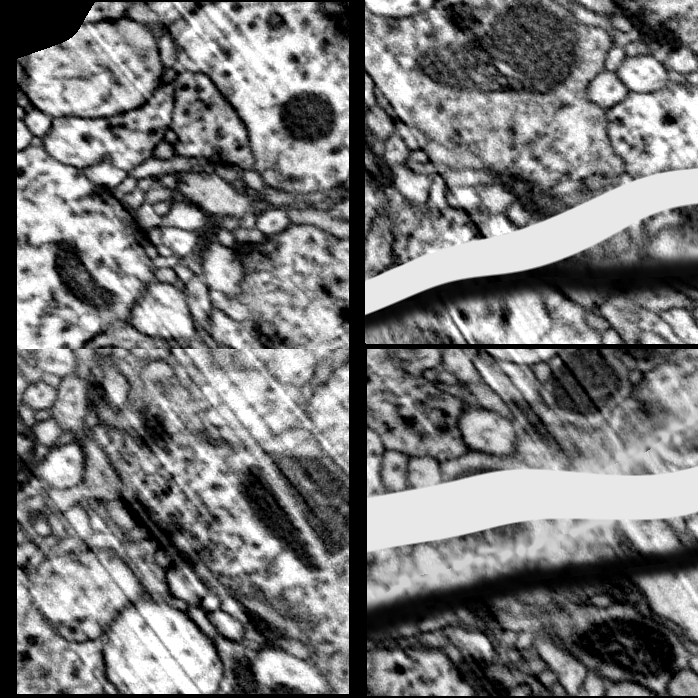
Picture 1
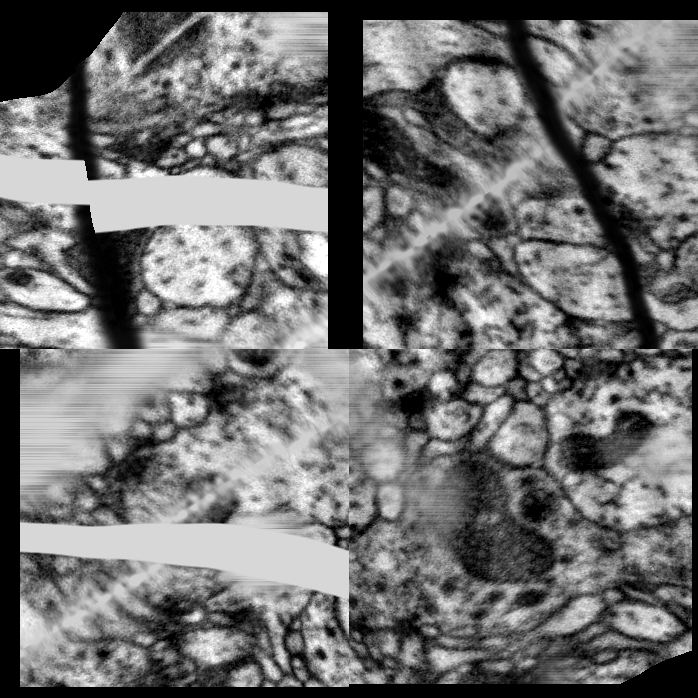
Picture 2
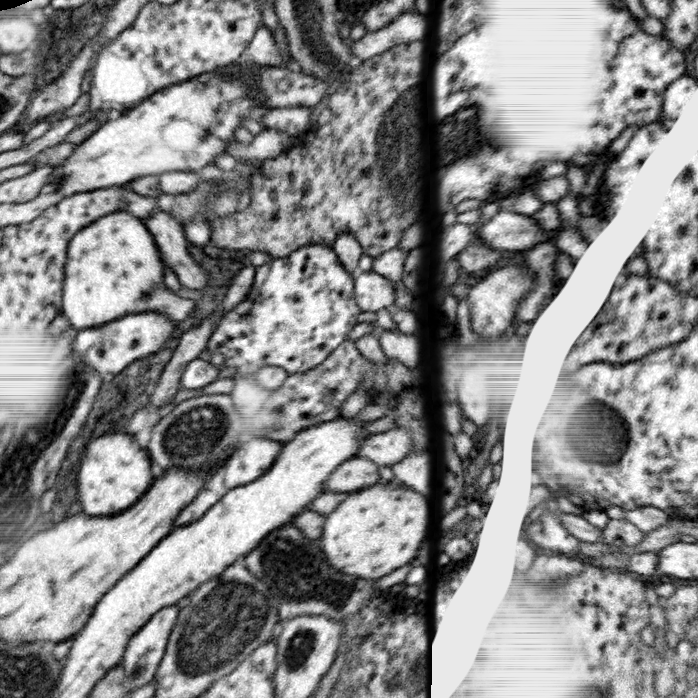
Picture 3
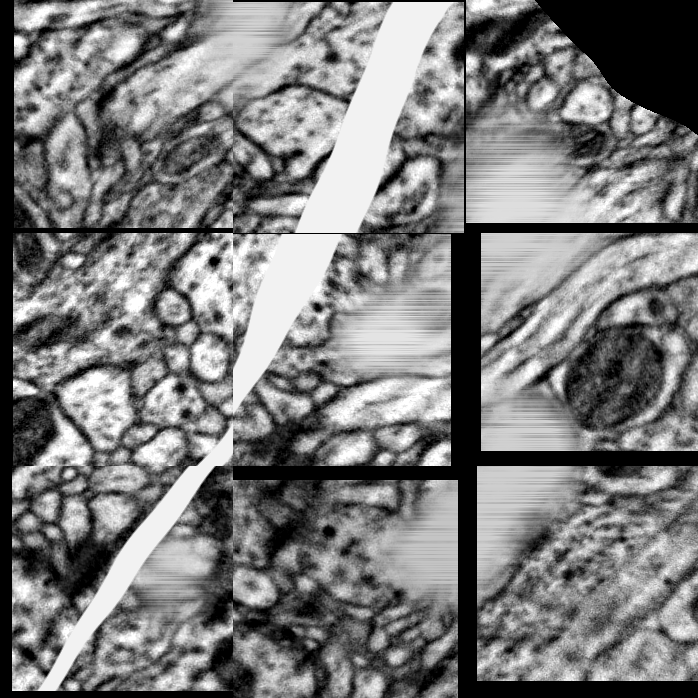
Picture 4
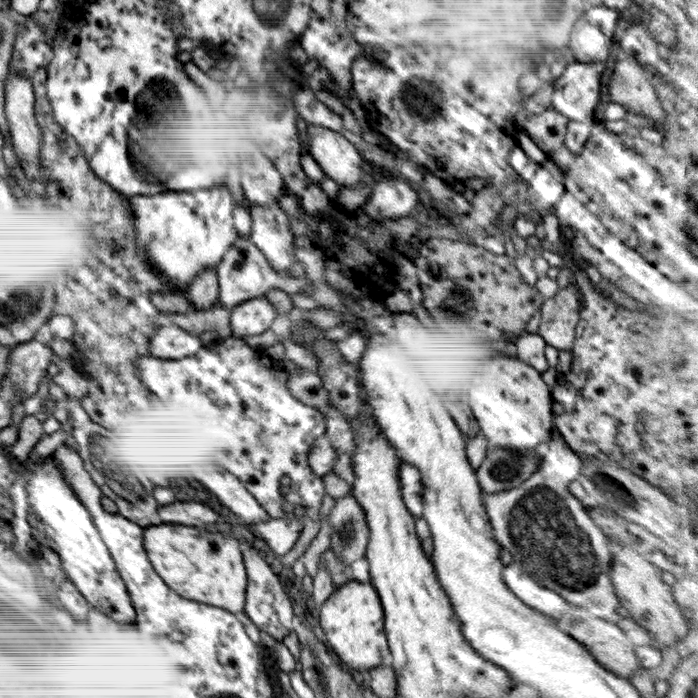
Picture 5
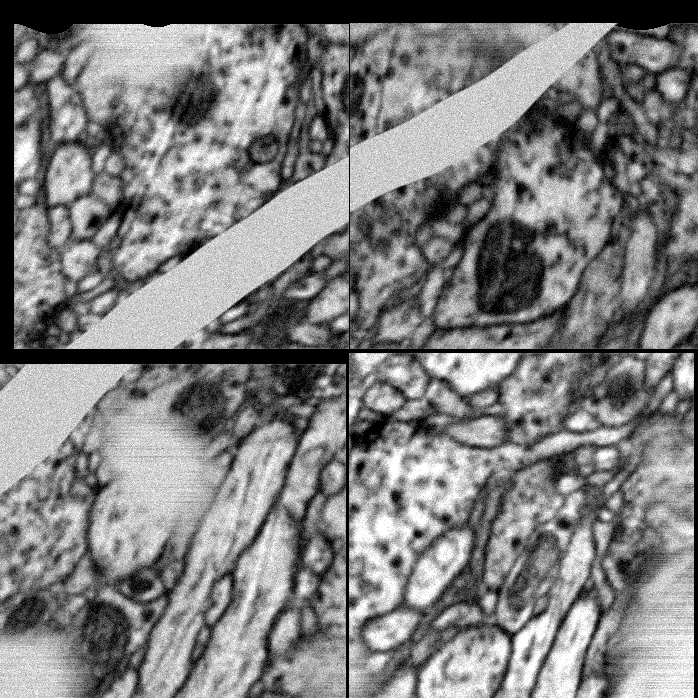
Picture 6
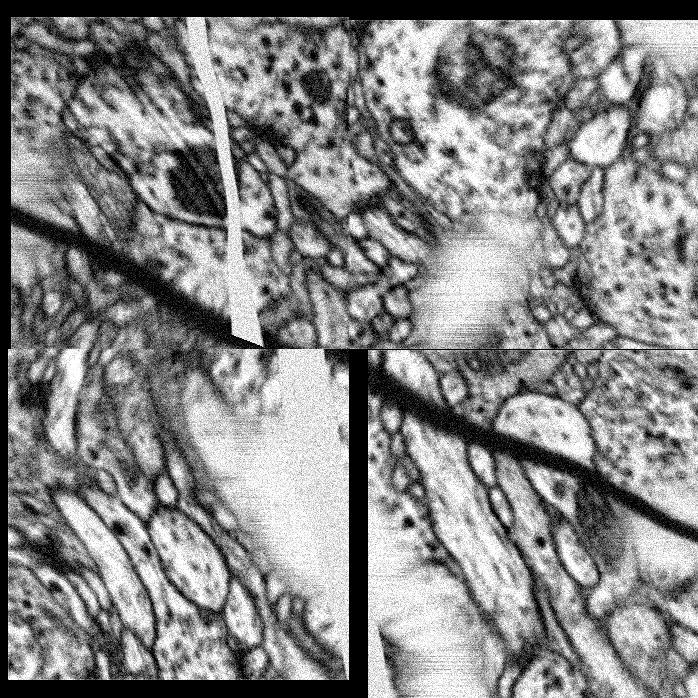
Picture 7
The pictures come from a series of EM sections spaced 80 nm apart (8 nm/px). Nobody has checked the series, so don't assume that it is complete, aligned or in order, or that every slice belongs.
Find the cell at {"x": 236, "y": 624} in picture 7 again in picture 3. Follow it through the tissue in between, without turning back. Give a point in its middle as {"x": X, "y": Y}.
{"x": 108, "y": 349}

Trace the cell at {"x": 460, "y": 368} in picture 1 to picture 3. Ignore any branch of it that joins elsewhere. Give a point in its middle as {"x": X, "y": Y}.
{"x": 385, "y": 450}

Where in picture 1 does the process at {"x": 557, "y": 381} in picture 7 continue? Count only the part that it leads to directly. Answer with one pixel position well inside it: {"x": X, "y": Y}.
{"x": 181, "y": 579}

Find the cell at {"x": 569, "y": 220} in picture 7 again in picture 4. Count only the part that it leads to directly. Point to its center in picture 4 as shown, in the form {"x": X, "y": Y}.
{"x": 370, "y": 689}

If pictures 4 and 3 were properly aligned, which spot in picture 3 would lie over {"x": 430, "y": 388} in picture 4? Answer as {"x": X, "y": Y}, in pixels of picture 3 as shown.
{"x": 286, "y": 467}

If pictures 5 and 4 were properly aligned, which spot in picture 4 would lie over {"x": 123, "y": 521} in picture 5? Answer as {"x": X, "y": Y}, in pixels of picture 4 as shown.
{"x": 232, "y": 111}

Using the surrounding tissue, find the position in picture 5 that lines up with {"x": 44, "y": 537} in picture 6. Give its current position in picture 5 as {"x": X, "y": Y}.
{"x": 597, "y": 423}

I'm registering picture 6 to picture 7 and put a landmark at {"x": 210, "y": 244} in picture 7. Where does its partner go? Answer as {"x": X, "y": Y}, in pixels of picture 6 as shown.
{"x": 489, "y": 341}

